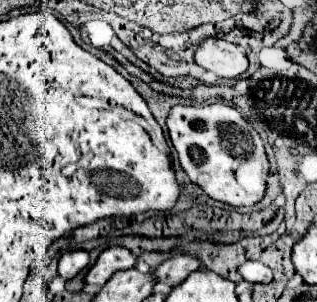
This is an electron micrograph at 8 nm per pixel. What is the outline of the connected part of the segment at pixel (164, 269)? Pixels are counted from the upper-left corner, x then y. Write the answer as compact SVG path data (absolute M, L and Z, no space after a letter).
M177 252L171 258L167 258L161 266L157 266L155 276L157 276L157 280L161 280L169 286L177 286L189 272L195 272L199 268L201 268L201 260L195 254Z

